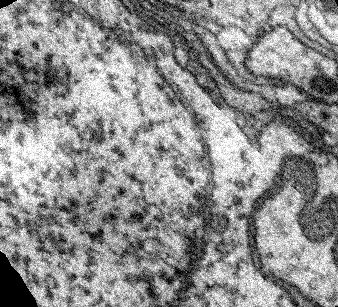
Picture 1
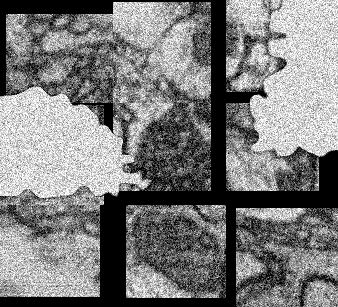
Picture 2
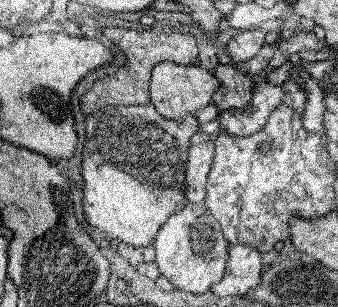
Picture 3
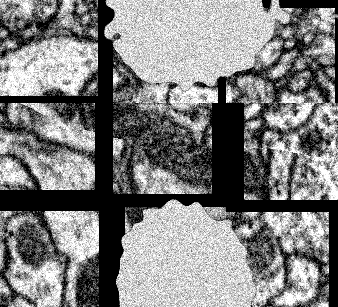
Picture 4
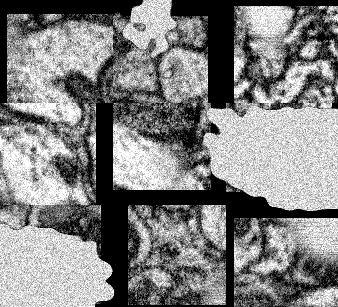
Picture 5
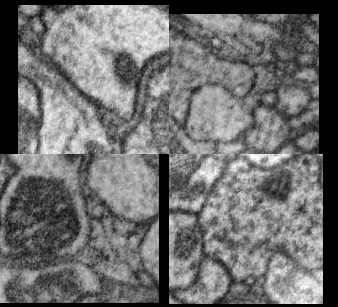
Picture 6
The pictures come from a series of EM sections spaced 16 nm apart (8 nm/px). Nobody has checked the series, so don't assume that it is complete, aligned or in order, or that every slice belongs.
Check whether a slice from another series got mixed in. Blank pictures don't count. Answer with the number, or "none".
1

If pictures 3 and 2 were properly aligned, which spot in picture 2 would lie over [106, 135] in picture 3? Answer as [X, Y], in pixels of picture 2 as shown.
[145, 232]

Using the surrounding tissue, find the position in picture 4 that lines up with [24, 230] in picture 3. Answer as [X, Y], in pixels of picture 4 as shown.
[78, 254]

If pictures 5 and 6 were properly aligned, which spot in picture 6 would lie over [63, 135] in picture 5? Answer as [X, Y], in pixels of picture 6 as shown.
[108, 126]

